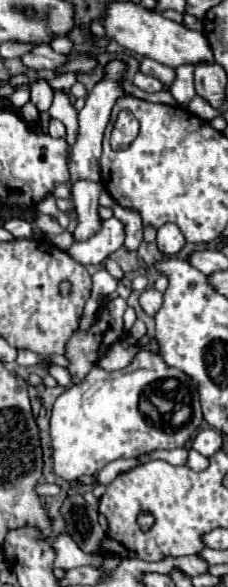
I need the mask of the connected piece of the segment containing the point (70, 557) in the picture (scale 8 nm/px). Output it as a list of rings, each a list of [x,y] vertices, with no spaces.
[[[67,533],[61,535],[57,541],[53,541],[53,549],[55,549],[55,567],[61,567],[61,569],[75,569],[81,565],[99,567],[101,563],[101,557],[83,553]]]

